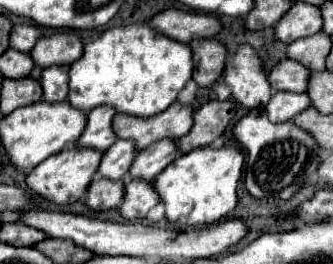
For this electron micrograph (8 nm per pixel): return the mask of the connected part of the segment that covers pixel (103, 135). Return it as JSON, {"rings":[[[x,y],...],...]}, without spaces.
{"rings":[[[94,108],[88,112],[88,124],[84,134],[78,140],[78,146],[82,148],[96,148],[96,150],[108,150],[110,144],[116,142],[116,134],[112,130],[112,118],[116,112],[112,108]]]}

